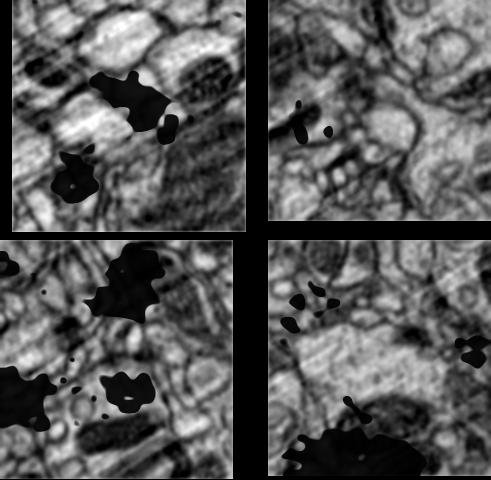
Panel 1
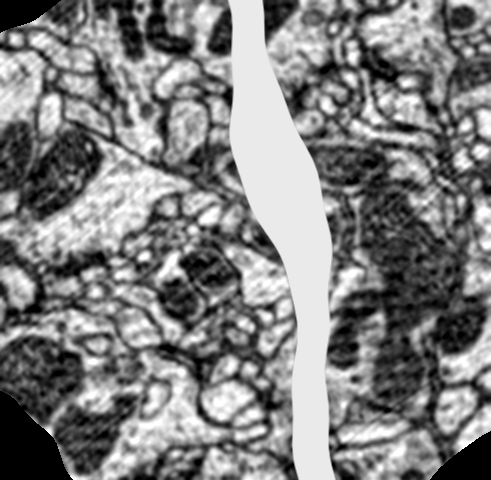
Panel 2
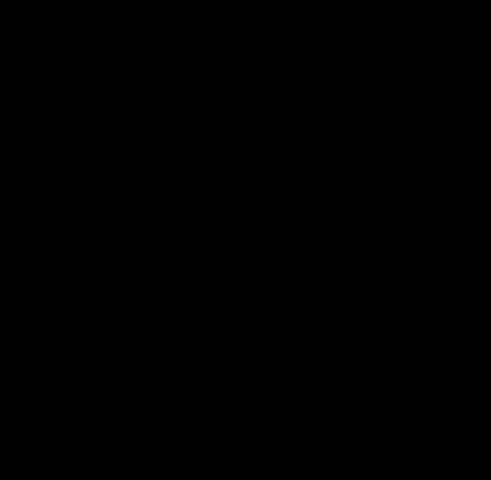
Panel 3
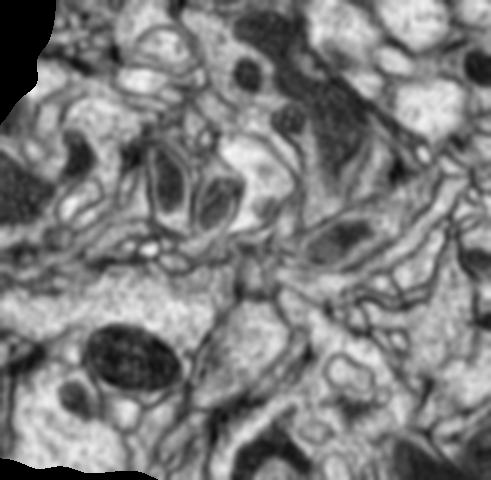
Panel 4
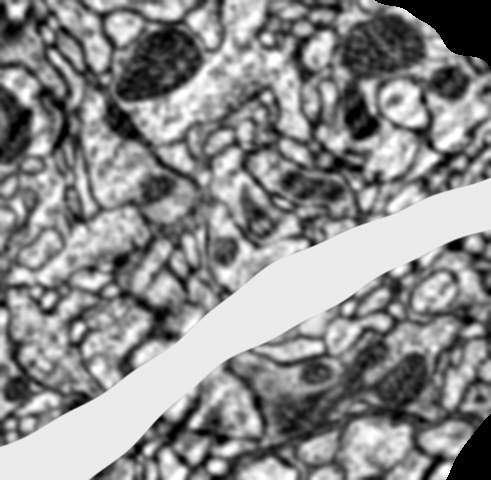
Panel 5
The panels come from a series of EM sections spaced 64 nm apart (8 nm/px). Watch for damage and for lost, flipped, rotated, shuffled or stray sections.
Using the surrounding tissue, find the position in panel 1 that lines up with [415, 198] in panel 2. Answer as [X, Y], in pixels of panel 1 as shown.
[150, 200]

